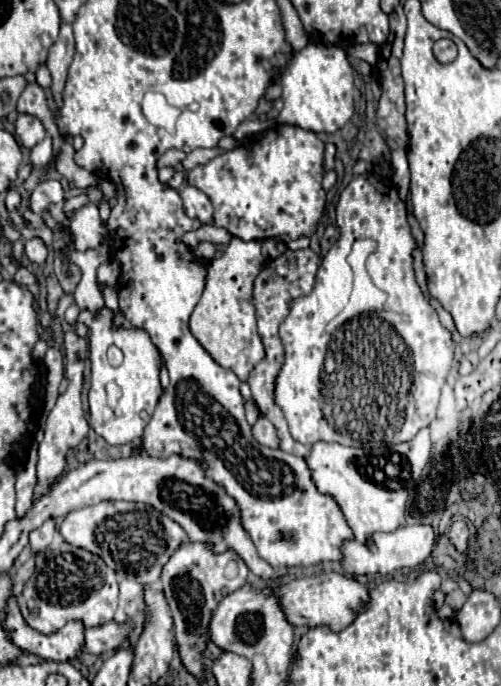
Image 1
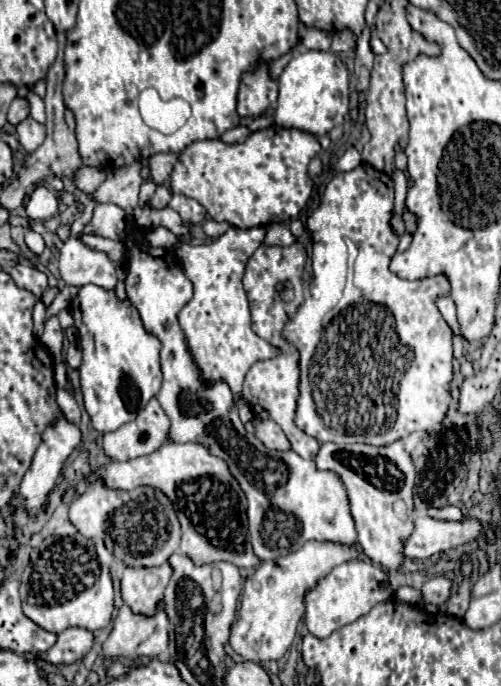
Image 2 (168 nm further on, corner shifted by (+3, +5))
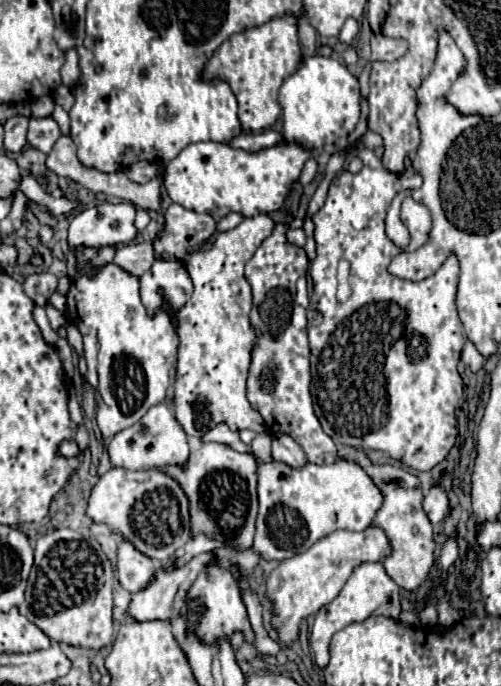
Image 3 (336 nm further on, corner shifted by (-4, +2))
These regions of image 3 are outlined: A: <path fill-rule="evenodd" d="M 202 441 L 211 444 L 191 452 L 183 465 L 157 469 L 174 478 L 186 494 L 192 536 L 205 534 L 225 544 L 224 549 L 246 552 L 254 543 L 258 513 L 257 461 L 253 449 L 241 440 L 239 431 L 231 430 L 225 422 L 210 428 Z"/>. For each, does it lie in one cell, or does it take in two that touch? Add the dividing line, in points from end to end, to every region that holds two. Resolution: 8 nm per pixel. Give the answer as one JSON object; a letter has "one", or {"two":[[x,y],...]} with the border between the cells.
{"A":{"two":[[211,442],[225,443],[239,452],[253,455]]}}

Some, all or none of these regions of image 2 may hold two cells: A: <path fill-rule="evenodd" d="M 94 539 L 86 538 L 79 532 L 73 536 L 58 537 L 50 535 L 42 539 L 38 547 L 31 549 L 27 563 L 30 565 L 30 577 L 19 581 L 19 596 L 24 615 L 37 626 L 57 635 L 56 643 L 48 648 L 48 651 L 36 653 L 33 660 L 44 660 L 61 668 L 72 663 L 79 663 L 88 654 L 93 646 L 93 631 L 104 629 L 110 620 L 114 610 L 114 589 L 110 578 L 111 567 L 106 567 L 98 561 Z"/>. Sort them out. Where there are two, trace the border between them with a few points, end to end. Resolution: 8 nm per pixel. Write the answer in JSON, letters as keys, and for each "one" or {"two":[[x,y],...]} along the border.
{"A":{"two":[[91,632],[80,627],[68,627],[57,636]]}}

